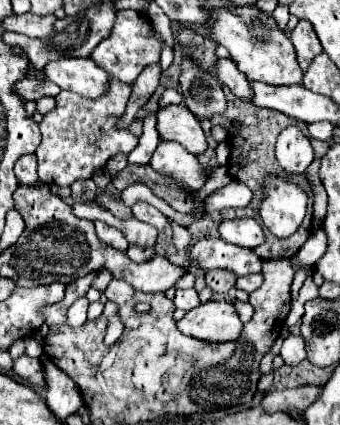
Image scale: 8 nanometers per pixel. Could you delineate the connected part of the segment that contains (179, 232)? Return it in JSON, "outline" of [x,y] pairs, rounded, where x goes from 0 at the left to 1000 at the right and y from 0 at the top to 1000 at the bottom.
{"outline":[[[509,522],[509,569],[515,569],[515,579],[521,579],[526,588],[544,588],[544,584],[562,579],[562,555],[556,555],[556,546],[550,546],[538,532],[515,527],[515,522]]]}

